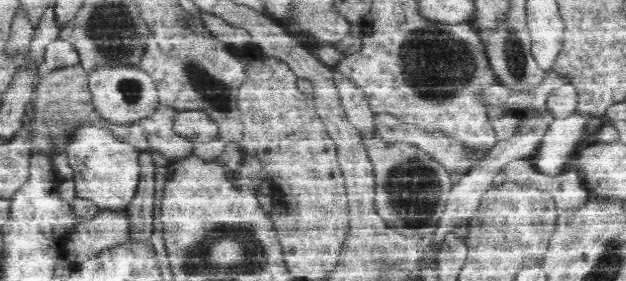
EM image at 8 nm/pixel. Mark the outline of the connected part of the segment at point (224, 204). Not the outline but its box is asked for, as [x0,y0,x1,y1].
[162,154,274,253]

